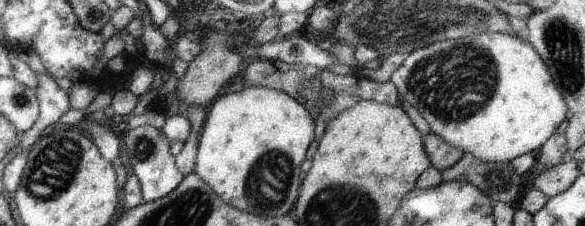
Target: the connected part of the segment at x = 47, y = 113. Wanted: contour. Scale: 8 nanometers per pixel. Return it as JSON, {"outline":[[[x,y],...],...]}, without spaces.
{"outline":[[[46,72],[38,74],[38,86],[34,88],[36,98],[38,98],[38,106],[40,106],[40,116],[38,120],[22,134],[20,138],[20,148],[16,150],[16,156],[22,156],[28,152],[30,146],[36,144],[36,140],[42,136],[46,126],[54,126],[58,122],[58,118],[68,110],[68,92],[60,90],[54,82],[52,76],[48,76]]]}

